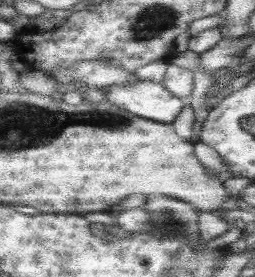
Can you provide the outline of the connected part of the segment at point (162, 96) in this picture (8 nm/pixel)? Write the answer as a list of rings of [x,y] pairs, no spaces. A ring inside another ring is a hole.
[[[140,80],[115,84],[105,90],[107,93],[102,102],[111,102],[131,114],[166,124],[174,123],[186,105],[164,82]]]

